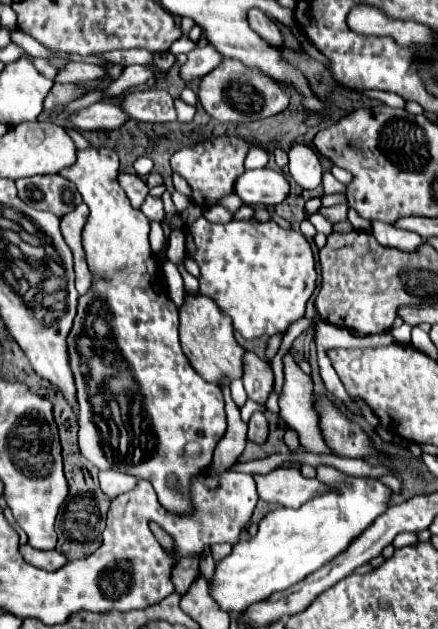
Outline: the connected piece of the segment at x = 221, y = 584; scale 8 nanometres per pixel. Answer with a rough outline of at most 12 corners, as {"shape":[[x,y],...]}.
{"shape":[[328,465],[328,493],[262,517],[216,563],[226,613],[284,591],[344,553],[392,489]]}

